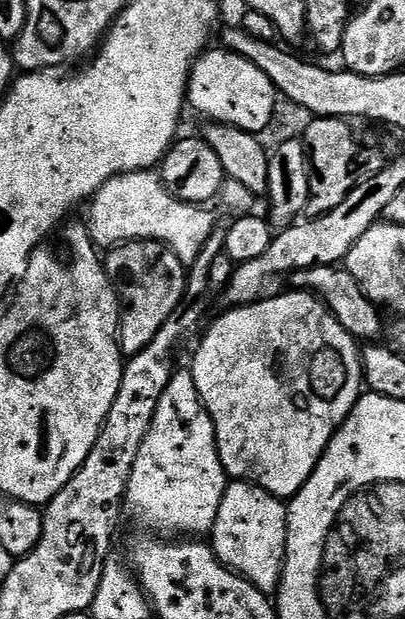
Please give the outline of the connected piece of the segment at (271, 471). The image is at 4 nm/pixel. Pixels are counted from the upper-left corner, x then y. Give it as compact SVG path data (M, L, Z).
M286 290L286 295L277 295L274 299L262 297L256 303L248 303L245 307L234 307L226 310L226 315L221 315L209 327L209 332L201 339L197 352L193 355L193 380L195 389L199 389L199 397L205 403L207 413L215 425L217 434L217 448L219 457L225 466L225 473L233 481L254 483L267 493L271 493L276 499L288 501L303 489L303 485L311 477L311 473L319 465L321 454L329 448L329 442L334 433L340 429L345 418L353 412L353 406L363 394L363 368L361 355L359 354L358 340L349 335L347 329L333 316L329 308L317 295L309 291Z

